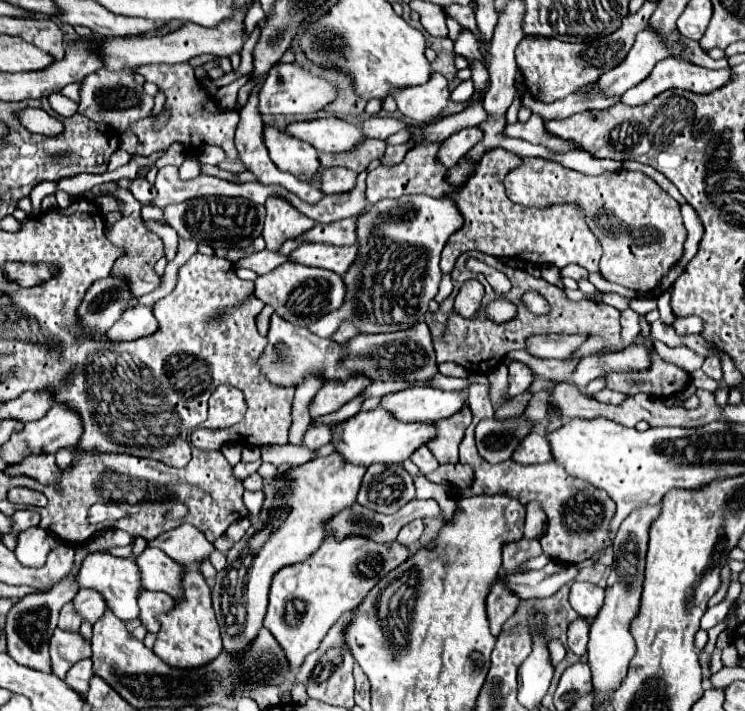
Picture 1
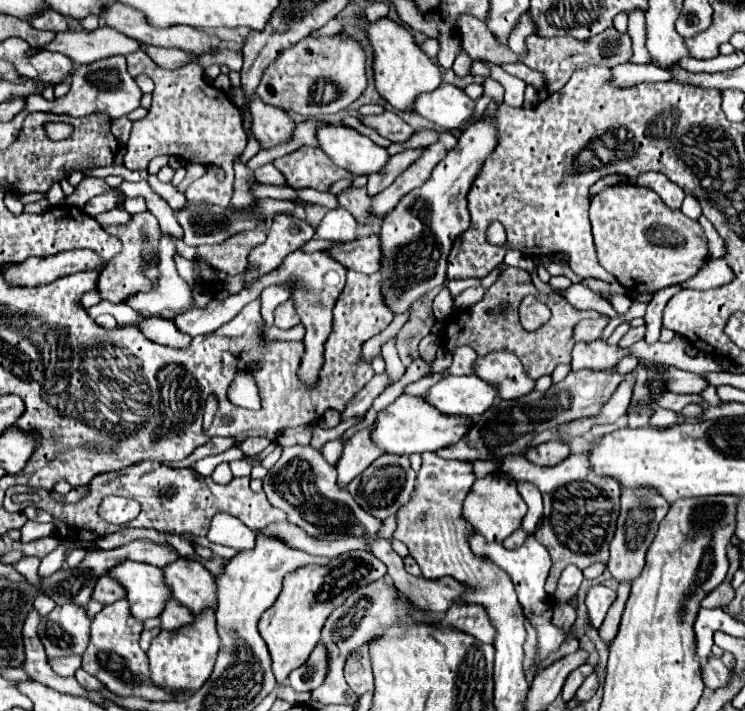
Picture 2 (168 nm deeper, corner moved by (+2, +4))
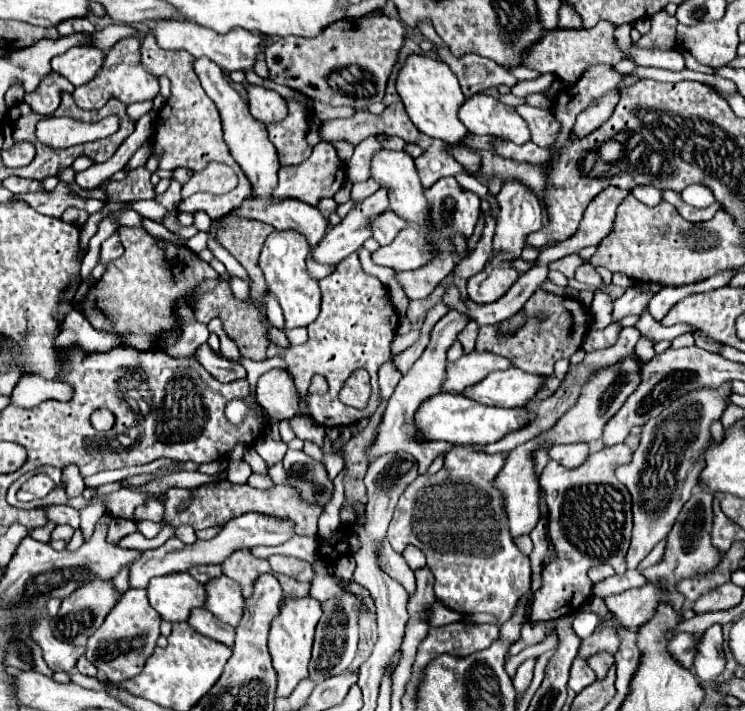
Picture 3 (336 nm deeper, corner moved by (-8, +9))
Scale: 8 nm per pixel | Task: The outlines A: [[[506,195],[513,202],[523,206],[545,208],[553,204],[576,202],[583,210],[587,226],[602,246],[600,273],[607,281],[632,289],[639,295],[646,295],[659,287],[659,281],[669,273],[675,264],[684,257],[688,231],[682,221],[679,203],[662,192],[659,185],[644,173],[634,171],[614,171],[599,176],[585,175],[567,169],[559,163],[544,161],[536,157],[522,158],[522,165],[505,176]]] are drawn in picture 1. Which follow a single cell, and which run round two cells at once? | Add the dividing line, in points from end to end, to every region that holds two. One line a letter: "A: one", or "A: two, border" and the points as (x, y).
A: one

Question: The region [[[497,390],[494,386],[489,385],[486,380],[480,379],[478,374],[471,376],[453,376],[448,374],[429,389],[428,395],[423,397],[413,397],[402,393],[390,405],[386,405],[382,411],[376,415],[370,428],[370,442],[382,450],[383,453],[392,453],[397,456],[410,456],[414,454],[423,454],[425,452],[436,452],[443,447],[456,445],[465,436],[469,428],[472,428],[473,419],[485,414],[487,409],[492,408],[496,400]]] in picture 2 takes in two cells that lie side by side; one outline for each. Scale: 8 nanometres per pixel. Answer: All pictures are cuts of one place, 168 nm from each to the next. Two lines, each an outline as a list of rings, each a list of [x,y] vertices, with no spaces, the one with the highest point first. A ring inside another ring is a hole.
[[[448,374],[429,389],[424,398],[441,413],[475,419],[492,408],[497,390],[478,374],[453,376]]]
[[[402,393],[376,415],[372,422],[375,427],[369,429],[370,442],[383,453],[397,456],[436,452],[443,447],[456,445],[465,436],[465,432],[472,428],[472,424],[473,419],[441,413],[423,397]]]

